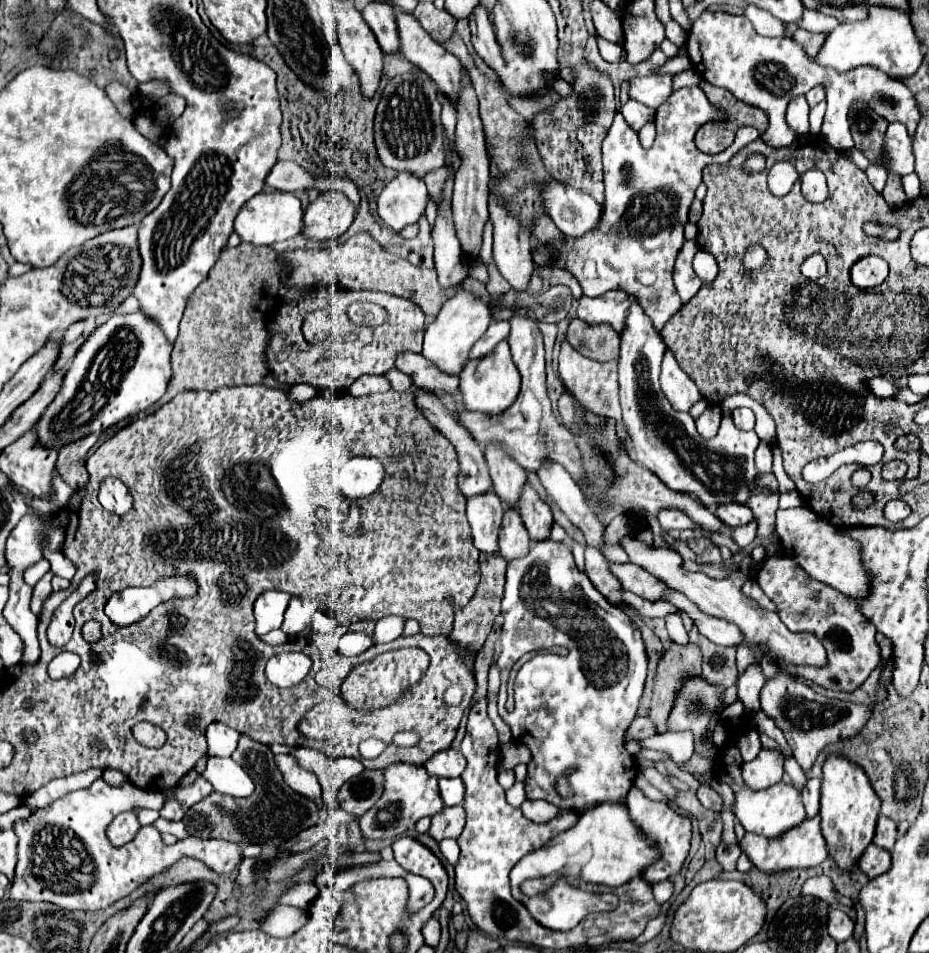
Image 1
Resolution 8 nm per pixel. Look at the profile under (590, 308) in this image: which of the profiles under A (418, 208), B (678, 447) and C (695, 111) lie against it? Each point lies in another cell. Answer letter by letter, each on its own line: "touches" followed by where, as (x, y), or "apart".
A: apart
B: touches (626, 312)
C: touches (603, 292)

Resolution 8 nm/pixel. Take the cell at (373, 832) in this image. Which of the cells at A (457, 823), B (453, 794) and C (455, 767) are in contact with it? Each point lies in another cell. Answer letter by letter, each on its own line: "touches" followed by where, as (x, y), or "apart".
A: touches (439, 812)
B: touches (439, 793)
C: touches (428, 772)

